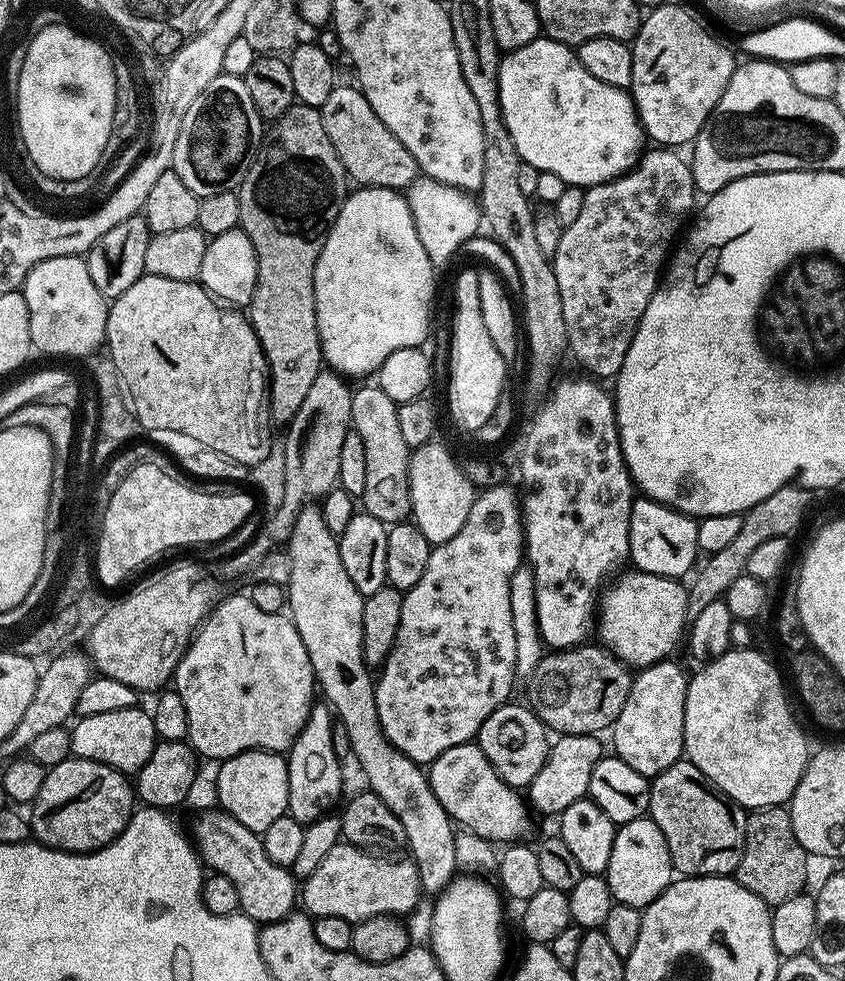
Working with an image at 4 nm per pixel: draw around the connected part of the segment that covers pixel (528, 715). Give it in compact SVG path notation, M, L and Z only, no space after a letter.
M509 702L504 704L486 722L482 722L478 743L486 754L490 766L504 779L511 788L527 789L529 784L538 778L538 774L548 761L550 747L549 729L532 713L532 709L523 703Z

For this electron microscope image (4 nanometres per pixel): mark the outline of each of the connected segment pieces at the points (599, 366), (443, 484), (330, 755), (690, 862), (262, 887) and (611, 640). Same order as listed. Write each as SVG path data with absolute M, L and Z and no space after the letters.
M656 146L653 149L627 176L610 184L595 184L585 191L582 211L575 222L566 225L551 261L557 276L558 294L561 295L567 351L570 356L572 352L573 358L588 371L585 373L596 378L615 378L622 362L626 362L626 350L630 350L630 342L642 314L646 314L646 306L662 279L666 261L685 227L684 219L692 208L692 199L698 196L692 183L691 167L681 163L673 150L667 147Z
M439 442L423 444L411 453L408 462L408 489L412 498L411 519L433 546L458 534L478 495L463 467L459 463L456 465L455 458Z
M313 707L308 715L308 723L298 734L298 738L288 749L288 811L300 825L307 826L323 820L336 803L339 805L340 791L344 788L344 776L340 773L342 760L335 756L331 746L331 732L334 723L327 707Z
M681 758L662 770L651 781L650 802L647 815L656 823L658 830L662 830L666 838L666 846L670 846L670 858L673 869L681 877L689 876L732 876L737 866L742 862L742 850L746 842L746 818L748 812L725 798L719 788L698 770L686 758Z
M223 810L216 812L204 812L196 820L196 844L200 847L198 856L205 865L212 867L213 873L224 876L234 886L234 890L240 899L239 911L257 922L271 922L281 920L283 916L289 915L293 911L294 905L298 900L298 886L292 874L287 868L280 868L272 864L264 850L263 839L257 833L246 830L242 822L235 820Z
M631 570L604 597L600 600L600 640L616 660L631 666L633 669L649 668L662 660L669 659L676 648L676 643L681 643L682 635L686 630L688 614L689 593L683 588L679 579L671 576L655 576L649 572Z

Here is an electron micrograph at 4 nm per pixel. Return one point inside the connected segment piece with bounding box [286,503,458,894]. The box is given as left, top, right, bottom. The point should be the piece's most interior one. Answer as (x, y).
(326, 607)

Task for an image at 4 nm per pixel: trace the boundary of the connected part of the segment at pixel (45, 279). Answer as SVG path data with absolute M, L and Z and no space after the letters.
M59 256L40 262L28 272L22 291L30 314L33 349L48 356L88 356L101 351L106 340L109 301L94 286L84 256Z

